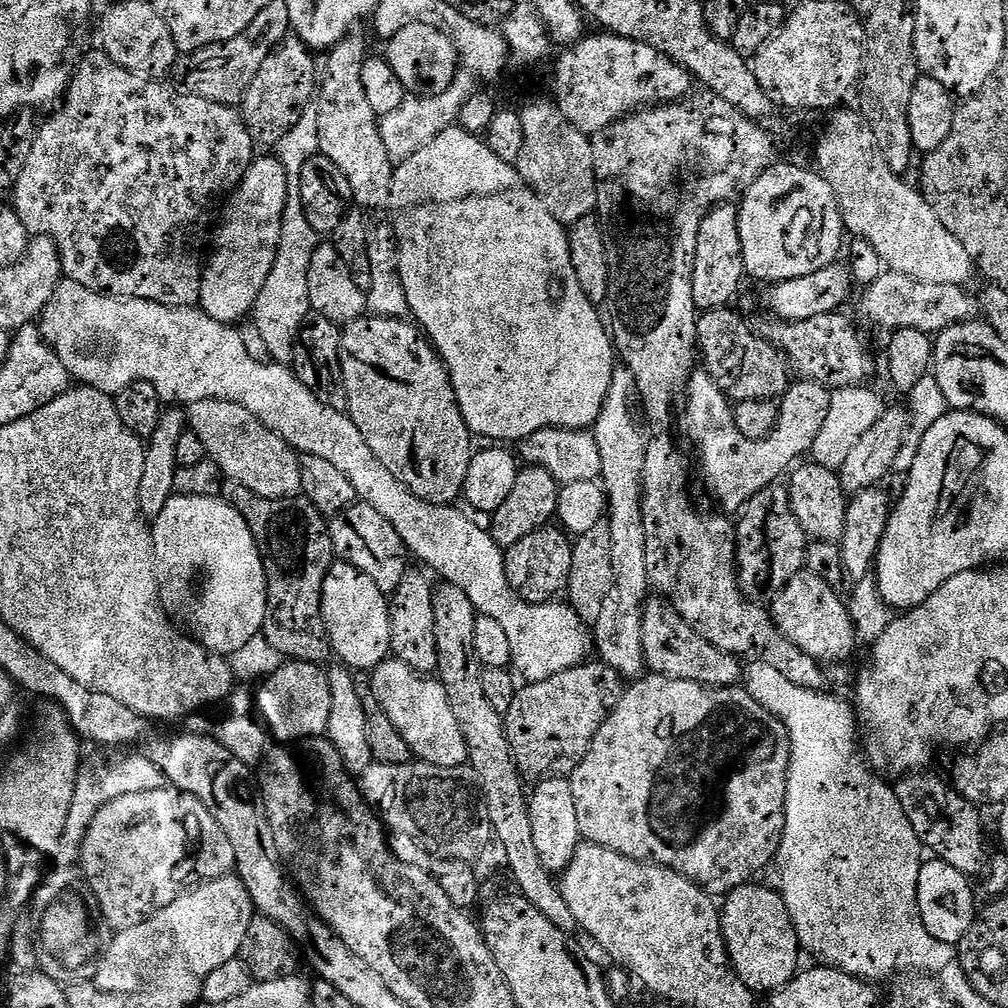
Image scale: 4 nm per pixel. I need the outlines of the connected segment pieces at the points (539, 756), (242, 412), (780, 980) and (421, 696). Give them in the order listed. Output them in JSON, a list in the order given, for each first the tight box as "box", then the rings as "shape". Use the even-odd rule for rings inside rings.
[{"box":[502,661,612,780],"shape":[[[593,661],[535,679],[515,691],[502,723],[521,777],[541,780],[570,776],[589,752],[590,742],[604,724],[612,704],[607,687],[610,672],[601,661]]]},{"box":[186,398,301,494],"shape":[[[196,398],[187,405],[186,420],[191,431],[202,438],[202,446],[206,446],[209,457],[218,465],[221,472],[229,481],[246,486],[257,494],[267,493],[267,488],[280,488],[283,484],[288,484],[289,493],[296,494],[301,491],[300,487],[300,466],[298,456],[293,449],[288,447],[285,441],[277,432],[273,432],[267,424],[261,422],[254,413],[234,400],[208,400],[212,398]]]},{"box":[722,884,802,994],"shape":[[[744,884],[729,894],[724,908],[722,904],[724,945],[732,959],[732,968],[740,975],[741,982],[757,994],[775,994],[786,986],[796,976],[796,963],[802,957],[796,931],[792,928],[792,920],[784,908],[780,893],[769,888]]]},{"box":[370,658,468,769],"shape":[[[395,658],[383,660],[377,668],[371,669],[370,673],[374,696],[381,704],[386,716],[393,722],[395,730],[398,730],[398,734],[406,740],[406,744],[417,761],[433,764],[439,768],[454,769],[459,769],[460,763],[463,765],[467,761],[468,744],[464,741],[464,735],[458,726],[458,718],[454,718],[454,710],[450,710],[446,690],[440,685],[439,679],[418,673],[406,662]]]}]

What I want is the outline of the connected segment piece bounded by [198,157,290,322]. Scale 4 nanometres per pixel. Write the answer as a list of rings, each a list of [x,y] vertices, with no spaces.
[[[276,158],[253,159],[239,184],[233,187],[227,197],[228,205],[224,208],[225,224],[216,232],[216,253],[208,260],[204,268],[204,277],[200,280],[199,305],[209,316],[225,322],[240,322],[244,315],[253,311],[257,296],[262,291],[262,277],[275,261],[276,248],[280,240],[280,219],[290,193],[289,173],[284,164]]]

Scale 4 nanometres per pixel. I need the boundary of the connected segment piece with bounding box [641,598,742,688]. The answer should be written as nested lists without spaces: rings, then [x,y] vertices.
[[[660,598],[656,599],[649,599],[645,603],[641,618],[645,665],[657,675],[674,676],[679,680],[693,680],[717,688],[739,685],[742,680],[741,661],[732,653],[718,650],[713,644],[706,642],[706,638],[699,636],[671,604]]]

